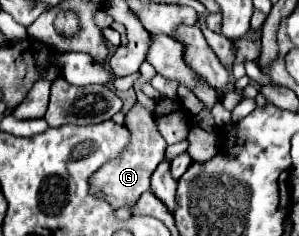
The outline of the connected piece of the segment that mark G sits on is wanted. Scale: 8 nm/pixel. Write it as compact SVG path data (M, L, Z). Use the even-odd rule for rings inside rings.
M138 102L126 114L124 126L130 132L130 142L126 144L126 148L120 152L118 158L102 164L88 180L90 182L90 194L106 200L114 210L118 210L122 206L136 204L136 200L150 188L150 176L152 176L154 168L162 162L164 150L168 146L166 140L162 138L162 134L158 132L156 116L150 110L146 110L144 106L140 106Z

